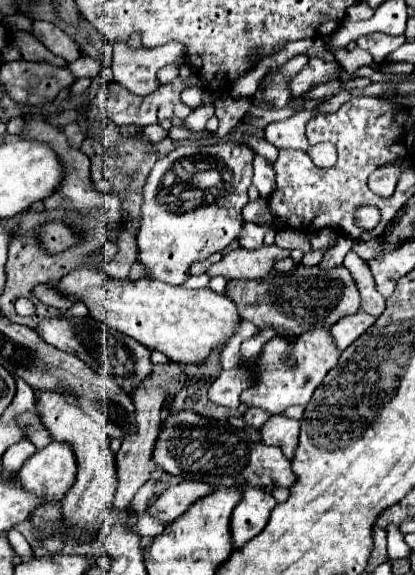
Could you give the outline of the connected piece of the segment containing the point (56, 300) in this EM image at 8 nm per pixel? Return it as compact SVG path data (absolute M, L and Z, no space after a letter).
M38 284L36 288L32 288L32 294L34 294L42 304L54 306L54 308L58 308L58 310L62 310L62 312L74 304L74 302L70 302L70 298L66 298L66 296L58 294L58 292L54 292L52 286L48 286L48 284Z

